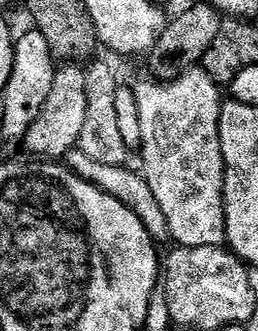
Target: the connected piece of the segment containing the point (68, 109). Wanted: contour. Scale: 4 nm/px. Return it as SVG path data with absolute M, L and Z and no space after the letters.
M64 64L57 69L54 84L50 88L50 96L46 96L46 104L42 104L42 112L30 124L24 134L22 145L32 154L40 158L63 159L80 145L82 128L86 125L86 76L87 69L80 64Z

